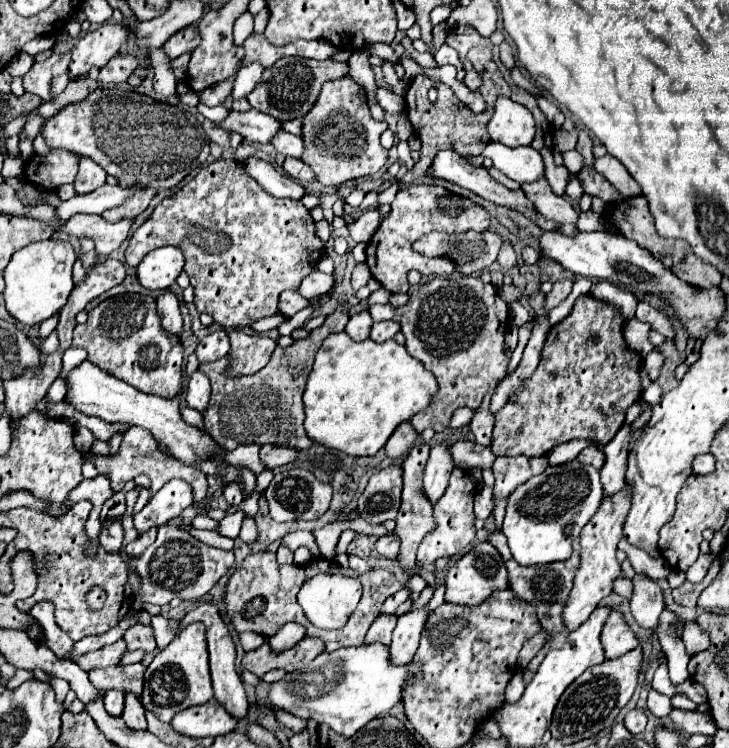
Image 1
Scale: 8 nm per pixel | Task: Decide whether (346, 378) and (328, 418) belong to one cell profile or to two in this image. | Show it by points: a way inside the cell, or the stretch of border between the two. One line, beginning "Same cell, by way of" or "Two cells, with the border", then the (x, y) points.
Same cell, by way of (333, 397), (332, 416)

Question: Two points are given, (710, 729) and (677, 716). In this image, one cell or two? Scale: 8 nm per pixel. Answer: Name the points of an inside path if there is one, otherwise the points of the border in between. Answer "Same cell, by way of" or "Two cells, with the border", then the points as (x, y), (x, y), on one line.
Same cell, by way of (703, 728)

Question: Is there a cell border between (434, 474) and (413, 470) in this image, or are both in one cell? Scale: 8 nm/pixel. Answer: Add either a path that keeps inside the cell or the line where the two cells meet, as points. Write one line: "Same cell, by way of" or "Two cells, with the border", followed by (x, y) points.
Two cells, with the border (431, 449), (428, 463), (425, 465), (423, 475), (423, 489), (425, 499), (428, 499), (429, 503), (432, 503), (433, 505)

